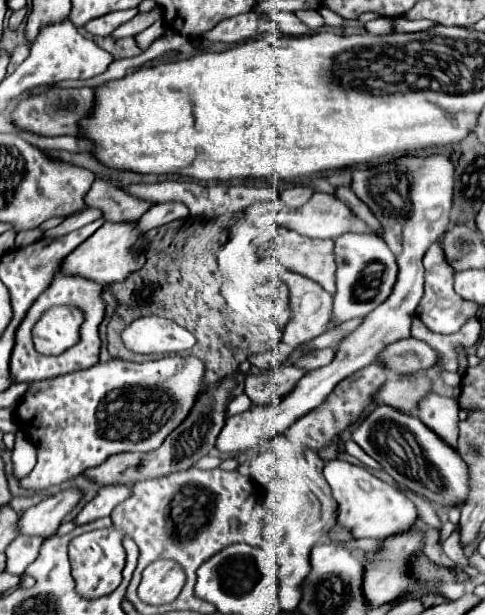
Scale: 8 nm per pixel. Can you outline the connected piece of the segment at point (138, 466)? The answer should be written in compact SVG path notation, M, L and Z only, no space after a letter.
M226 377L226 379L218 381L216 385L212 385L206 393L202 393L198 403L194 405L194 411L188 415L188 419L180 427L176 427L166 437L166 441L162 443L160 449L150 451L150 453L122 453L122 455L114 455L106 463L102 463L100 467L88 469L84 475L88 475L90 479L94 479L98 483L104 483L104 485L114 485L114 483L132 485L132 483L142 481L142 479L162 477L162 475L170 475L172 471L184 471L184 469L192 467L200 457L208 455L214 449L216 437L218 437L220 429L224 427L226 403L228 403L228 395L230 395L234 385L236 383L230 377Z

